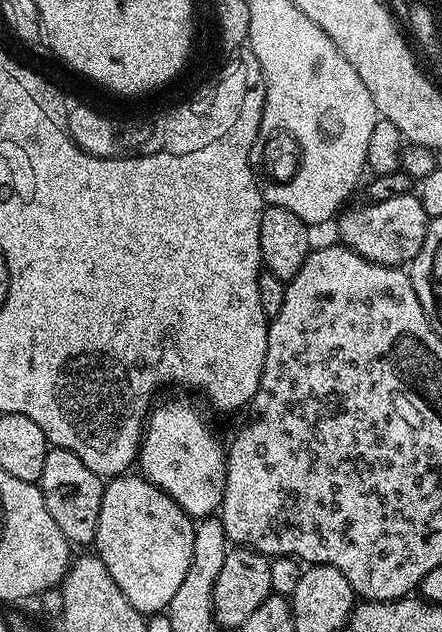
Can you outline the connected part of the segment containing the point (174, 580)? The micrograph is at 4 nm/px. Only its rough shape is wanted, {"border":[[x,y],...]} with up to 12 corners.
{"border":[[140,474],[103,490],[95,555],[143,614],[191,566],[194,517]]}

